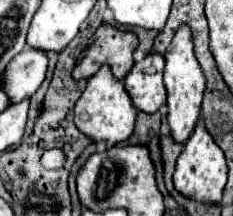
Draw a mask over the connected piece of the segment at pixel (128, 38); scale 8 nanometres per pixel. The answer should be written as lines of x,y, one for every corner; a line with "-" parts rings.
102,24
94,36
90,46
82,52
74,78
90,78
98,72
102,64
110,64
116,78
124,78
134,64
134,50
138,48
138,36
130,30
120,30
112,24

